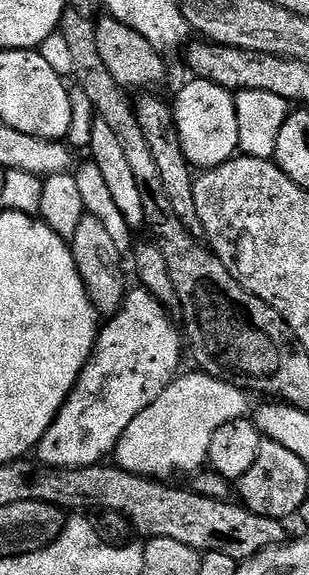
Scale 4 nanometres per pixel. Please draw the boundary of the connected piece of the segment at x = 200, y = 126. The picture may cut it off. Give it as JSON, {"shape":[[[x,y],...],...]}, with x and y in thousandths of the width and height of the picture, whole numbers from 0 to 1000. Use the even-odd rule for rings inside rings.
{"shape":[[[625,134],[570,163],[563,203],[576,237],[608,280],[650,297],[686,296],[767,273],[777,259],[770,243],[770,202],[754,158],[718,153],[680,139]]]}

